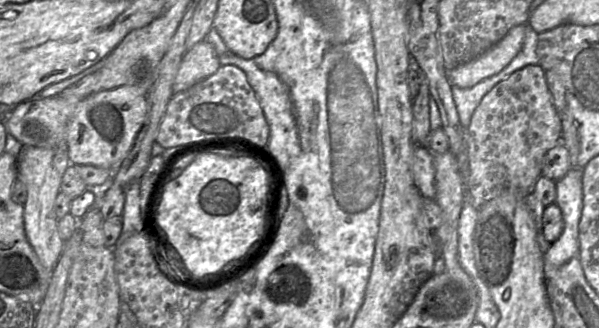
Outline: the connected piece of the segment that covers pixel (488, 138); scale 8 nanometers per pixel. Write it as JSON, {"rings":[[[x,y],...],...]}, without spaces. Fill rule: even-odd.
{"rings":[[[536,64],[513,72],[482,98],[469,125],[466,130],[464,129],[464,149],[466,149],[469,164],[469,176],[464,182],[467,189],[466,201],[471,201],[476,208],[480,208],[505,191],[513,191],[525,197],[532,194],[541,176],[544,156],[548,150],[560,144],[560,137],[560,113],[552,103],[545,71]]]}

